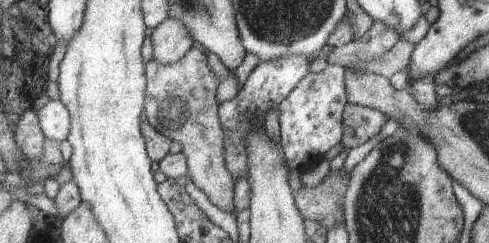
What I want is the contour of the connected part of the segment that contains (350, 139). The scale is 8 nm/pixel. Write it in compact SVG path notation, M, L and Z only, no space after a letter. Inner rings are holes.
M349 102L343 120L345 129L343 145L351 149L378 135L390 119L382 111Z

